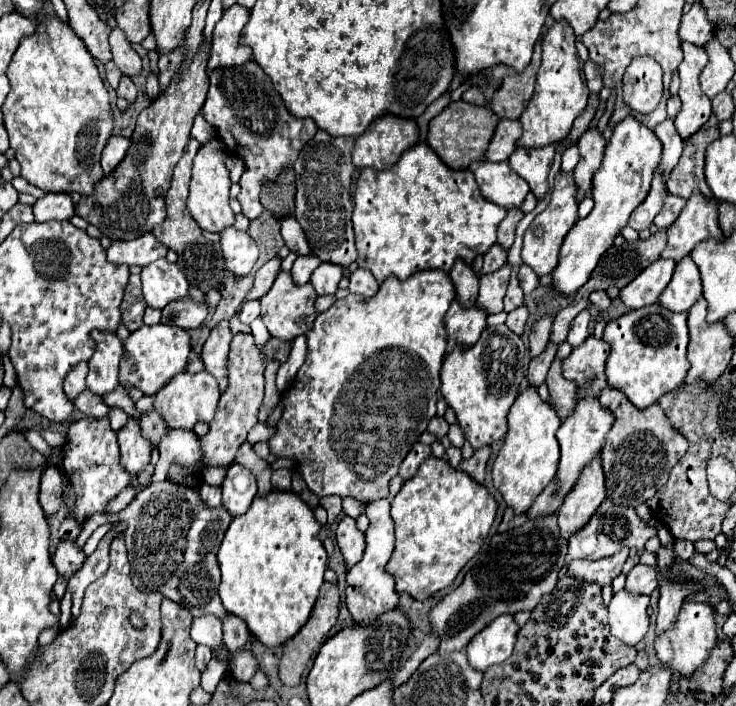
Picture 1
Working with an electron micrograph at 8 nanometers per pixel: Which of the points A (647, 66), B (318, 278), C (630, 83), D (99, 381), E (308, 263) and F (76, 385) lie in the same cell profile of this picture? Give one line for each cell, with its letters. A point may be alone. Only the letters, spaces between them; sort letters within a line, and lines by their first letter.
A C
B
D
E
F

